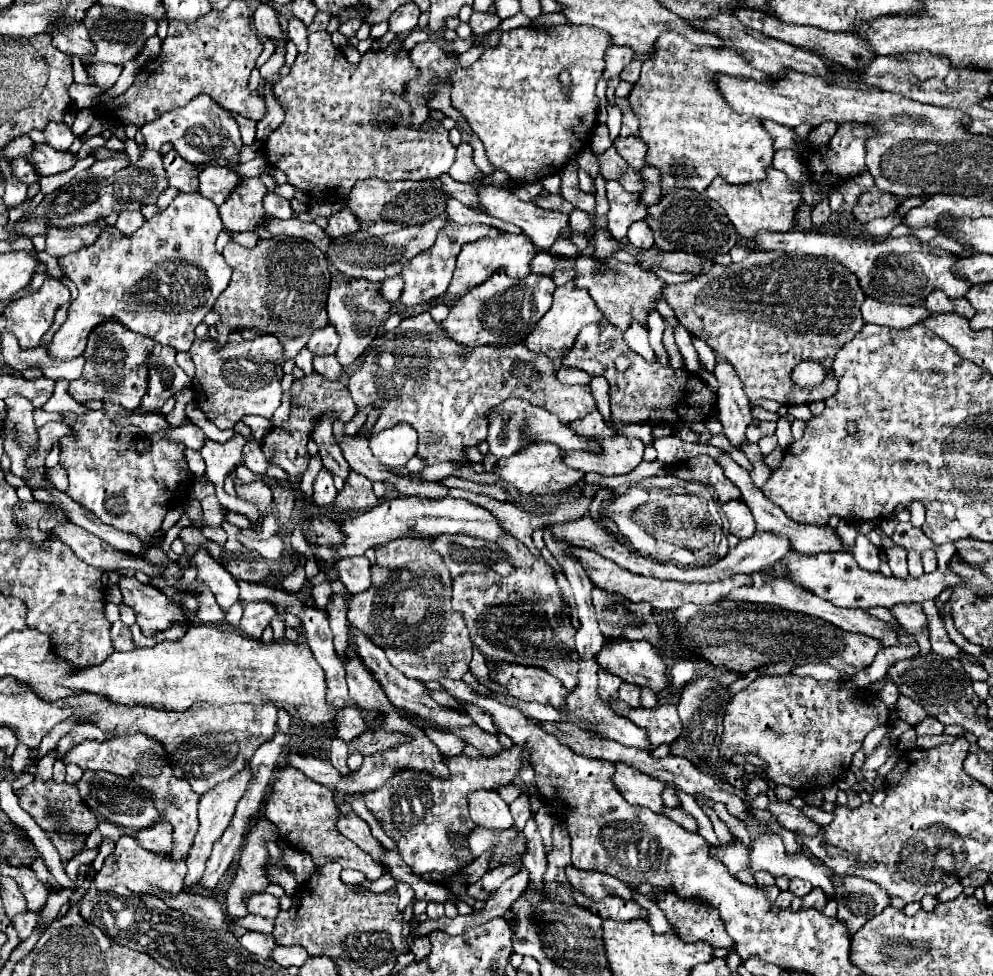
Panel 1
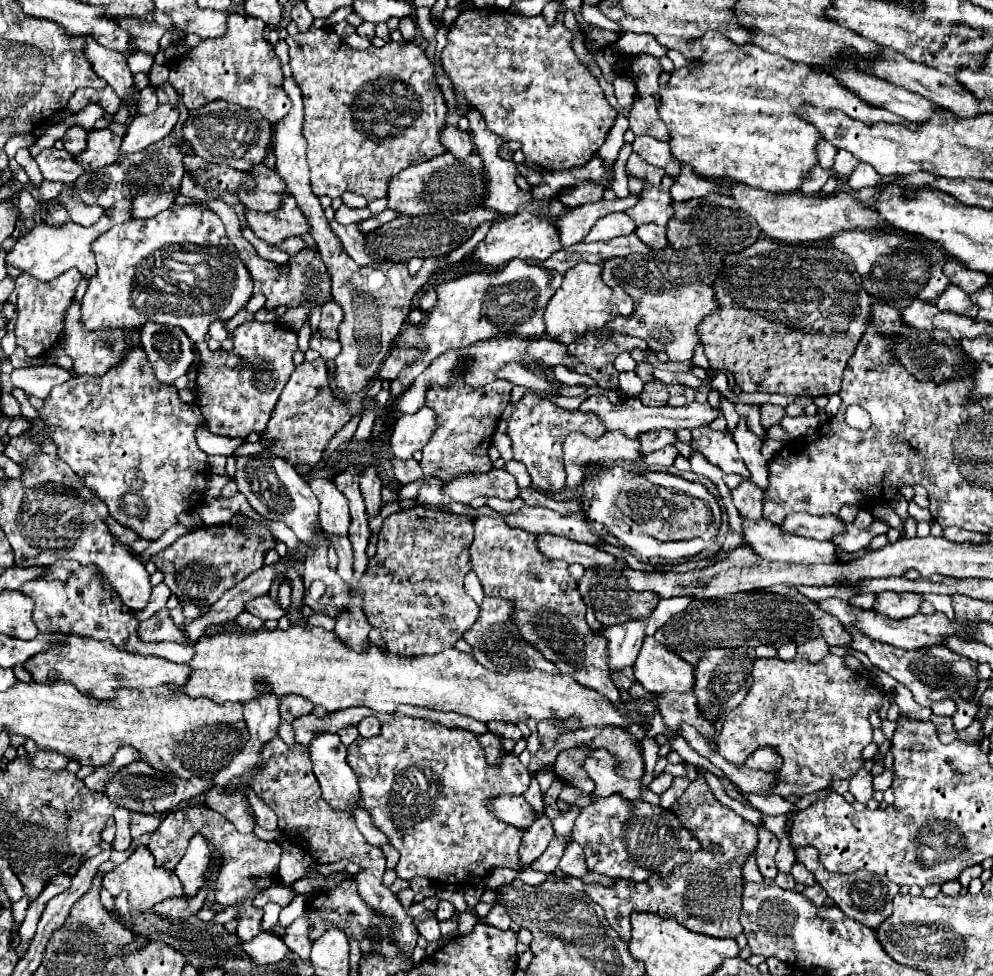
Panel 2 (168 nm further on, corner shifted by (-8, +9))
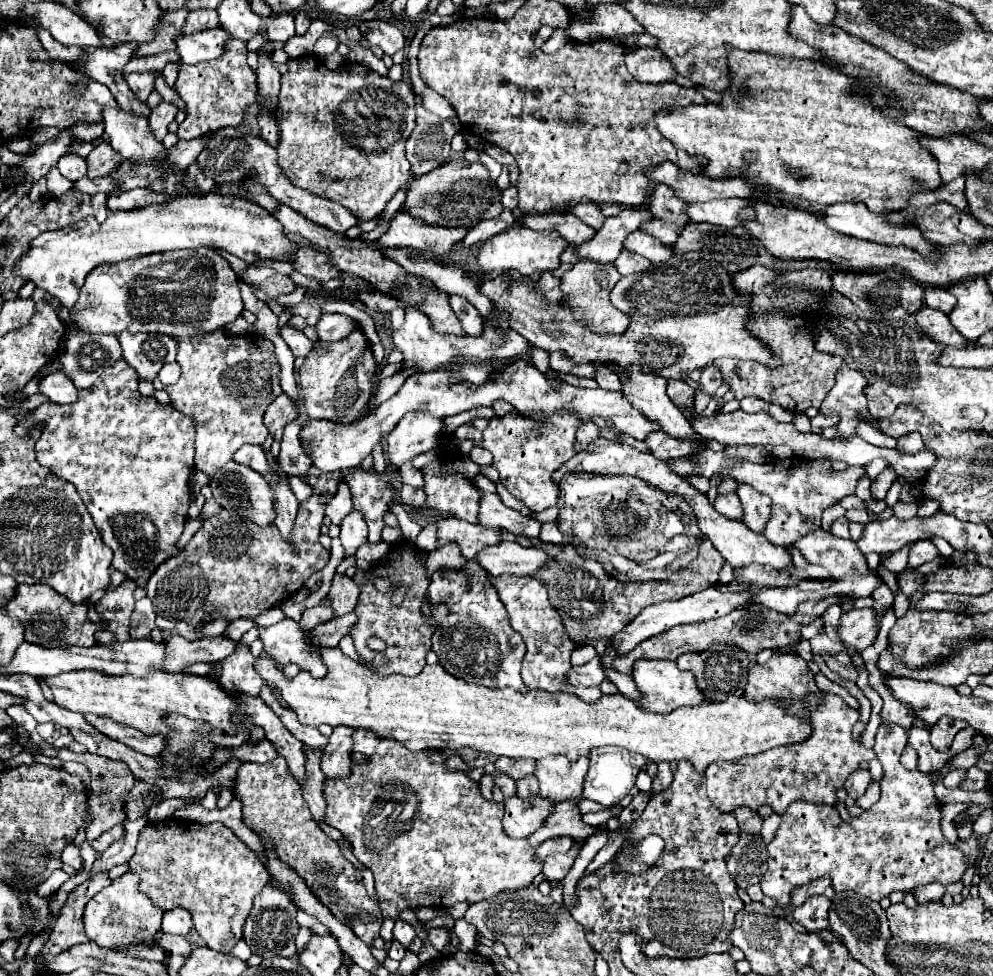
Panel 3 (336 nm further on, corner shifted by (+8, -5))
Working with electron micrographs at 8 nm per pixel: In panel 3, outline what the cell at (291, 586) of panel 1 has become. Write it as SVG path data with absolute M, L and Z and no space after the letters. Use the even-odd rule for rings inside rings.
M241 618L232 620L232 622L226 626L224 636L228 636L228 638L234 640L234 642L238 642L238 640L244 636L244 632L248 632L248 630L253 627L255 627L254 619Z

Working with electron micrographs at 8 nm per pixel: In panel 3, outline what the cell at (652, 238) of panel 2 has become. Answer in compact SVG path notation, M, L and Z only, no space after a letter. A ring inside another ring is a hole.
M624 250L618 260L614 262L616 270L622 274L622 276L628 276L628 274L638 274L638 272L644 272L648 270L650 266L650 260L636 254L636 252L630 252L630 250Z

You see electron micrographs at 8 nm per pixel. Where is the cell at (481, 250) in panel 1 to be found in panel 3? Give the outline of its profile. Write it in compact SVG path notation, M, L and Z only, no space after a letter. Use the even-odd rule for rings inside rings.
M516 226L516 228L508 228L506 232L490 238L482 246L482 250L478 254L478 268L484 272L506 268L506 270L516 270L522 276L530 276L534 272L556 270L560 266L560 254L564 252L566 246L568 246L568 242L564 242L564 238L560 238L560 234L554 230L536 232L526 226Z

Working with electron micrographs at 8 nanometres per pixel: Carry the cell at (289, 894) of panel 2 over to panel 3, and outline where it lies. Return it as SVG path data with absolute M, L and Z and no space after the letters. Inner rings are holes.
M266 884L260 894L256 894L252 902L252 910L248 912L248 918L244 922L244 934L242 938L250 946L252 954L262 956L262 960L270 960L274 956L290 958L296 954L296 934L300 926L296 922L296 906L288 900L288 896L274 888L272 884Z

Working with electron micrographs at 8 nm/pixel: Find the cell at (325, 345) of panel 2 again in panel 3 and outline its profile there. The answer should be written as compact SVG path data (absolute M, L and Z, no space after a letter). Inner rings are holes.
M284 324L282 328L280 328L280 336L286 340L286 344L290 346L290 350L292 350L292 354L294 356L308 356L310 354L310 350L312 350L312 342L304 336L304 332L300 332L300 330L296 330L294 326L290 326L290 324Z

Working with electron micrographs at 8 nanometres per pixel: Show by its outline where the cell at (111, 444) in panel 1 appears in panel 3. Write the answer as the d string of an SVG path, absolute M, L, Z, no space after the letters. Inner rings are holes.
M122 358L118 362L114 362L112 366L108 366L108 370L104 370L104 374L100 376L100 382L96 382L96 386L92 388L86 388L86 390L80 390L80 398L78 402L74 404L52 404L52 402L46 402L42 406L38 406L28 418L26 422L18 424L16 426L16 434L18 436L26 436L28 430L32 428L32 420L40 420L44 422L44 430L42 430L42 436L38 438L36 442L36 454L38 454L38 462L42 466L48 466L52 470L52 474L56 474L58 478L66 480L66 482L72 482L80 494L80 498L84 500L90 516L94 518L94 524L102 536L102 542L114 552L114 560L112 560L112 566L118 570L118 572L124 572L126 578L134 580L138 588L144 588L148 584L148 578L152 576L152 572L156 570L156 566L160 566L162 562L166 562L168 558L176 556L178 554L178 538L184 530L184 522L188 518L188 506L190 506L190 474L194 470L194 426L192 426L192 418L188 418L186 414L180 414L176 408L172 408L170 404L160 404L158 400L154 400L152 396L142 396L138 392L138 378L136 378L136 370L132 370L128 366L128 362L124 362Z

